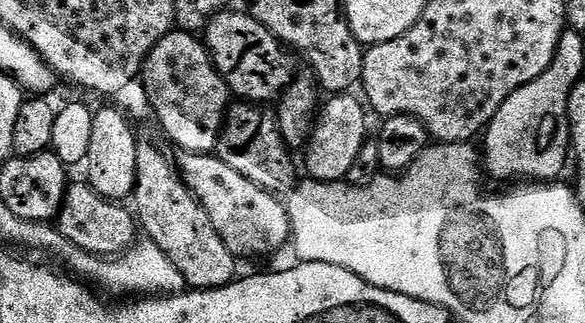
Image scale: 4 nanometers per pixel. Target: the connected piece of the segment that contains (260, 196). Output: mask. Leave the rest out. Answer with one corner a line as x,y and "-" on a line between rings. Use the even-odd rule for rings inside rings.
180,153
177,169
189,192
205,208
217,236
225,240
225,248
236,259
263,258
266,254
275,254
291,240
291,213
288,212
284,199
277,194
262,190
253,180
245,180
241,172
233,172
214,153

